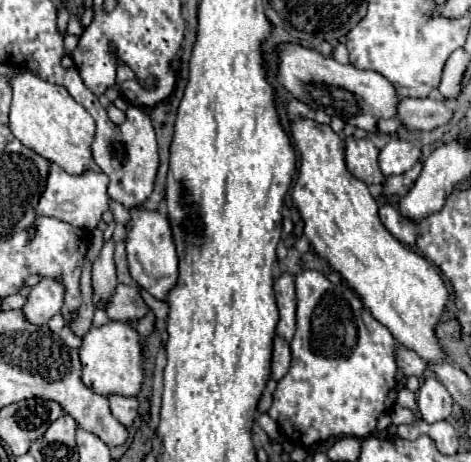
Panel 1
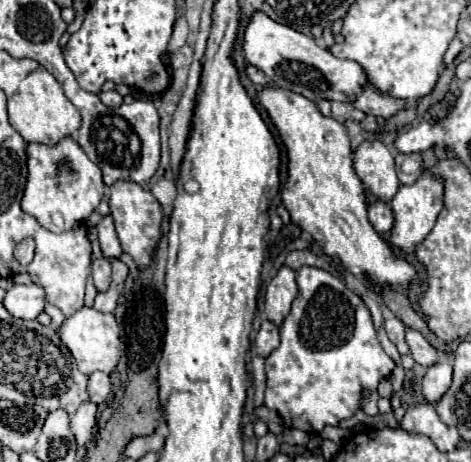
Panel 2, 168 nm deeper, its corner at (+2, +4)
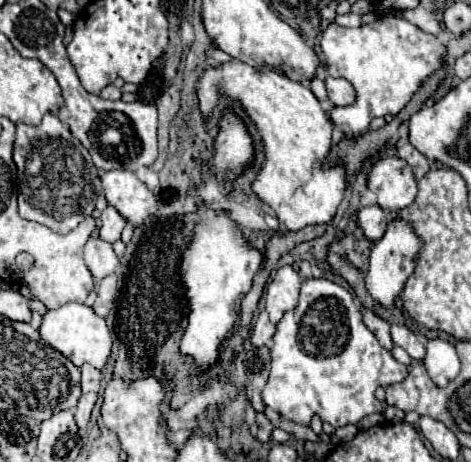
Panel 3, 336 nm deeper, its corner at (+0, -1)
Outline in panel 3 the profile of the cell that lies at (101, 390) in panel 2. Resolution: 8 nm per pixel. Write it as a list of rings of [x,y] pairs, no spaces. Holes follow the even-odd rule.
[[[90,364],[80,366],[80,372],[82,372],[82,392],[98,392],[102,374]]]

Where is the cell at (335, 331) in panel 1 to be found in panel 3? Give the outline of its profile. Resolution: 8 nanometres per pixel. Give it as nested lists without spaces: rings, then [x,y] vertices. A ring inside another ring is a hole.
[[[312,278],[302,284],[300,302],[276,324],[276,334],[270,350],[272,372],[262,390],[262,400],[284,418],[302,426],[308,426],[314,414],[318,414],[322,422],[330,422],[334,428],[358,424],[364,416],[384,410],[384,404],[374,396],[376,388],[380,384],[402,382],[408,374],[408,368],[396,362],[392,354],[382,348],[374,334],[362,324],[362,310],[354,302],[352,294],[326,278]]]

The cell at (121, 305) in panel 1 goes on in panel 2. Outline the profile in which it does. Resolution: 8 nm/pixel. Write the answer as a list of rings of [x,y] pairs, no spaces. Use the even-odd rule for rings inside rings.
[[[104,257],[94,259],[92,261],[92,277],[94,277],[94,285],[100,293],[108,291],[110,281],[112,281],[112,273],[110,273],[110,261],[106,261]]]

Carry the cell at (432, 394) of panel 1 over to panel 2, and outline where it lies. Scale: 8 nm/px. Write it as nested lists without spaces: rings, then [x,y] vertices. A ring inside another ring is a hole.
[[[442,353],[440,363],[430,367],[422,379],[422,397],[426,399],[426,403],[436,405],[436,401],[440,401],[440,397],[444,397],[444,393],[450,389],[450,383],[452,383],[450,357]]]

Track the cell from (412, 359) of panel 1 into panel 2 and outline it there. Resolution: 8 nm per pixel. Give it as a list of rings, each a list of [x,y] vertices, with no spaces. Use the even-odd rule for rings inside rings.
[[[388,317],[384,321],[384,329],[386,329],[390,341],[398,347],[400,355],[410,355],[408,353],[408,343],[406,343],[406,325],[396,317]]]

